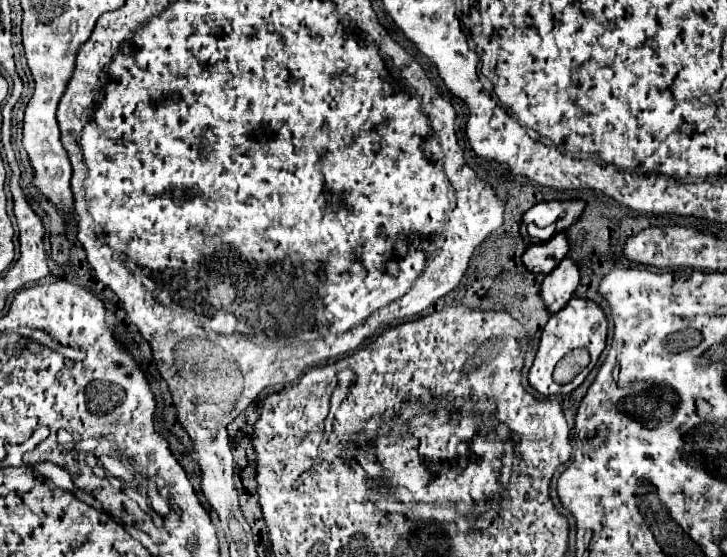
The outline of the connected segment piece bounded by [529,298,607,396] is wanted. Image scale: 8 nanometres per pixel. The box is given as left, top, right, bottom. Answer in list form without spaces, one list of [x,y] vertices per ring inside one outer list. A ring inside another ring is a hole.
[[[571,298],[567,302],[565,308],[561,308],[557,314],[553,314],[541,334],[541,342],[539,342],[539,350],[535,354],[535,362],[529,370],[529,384],[541,392],[543,396],[555,396],[555,394],[569,394],[573,392],[583,380],[585,376],[589,374],[589,370],[595,366],[599,354],[603,352],[605,348],[605,340],[607,340],[607,320],[601,312],[601,308],[595,304],[595,302],[587,302],[587,300],[577,300],[577,298]],[[577,348],[585,348],[591,356],[591,364],[587,370],[583,370],[571,384],[565,384],[565,386],[559,386],[553,382],[551,374],[553,374],[553,368],[555,364],[567,354],[567,352],[573,352]]]

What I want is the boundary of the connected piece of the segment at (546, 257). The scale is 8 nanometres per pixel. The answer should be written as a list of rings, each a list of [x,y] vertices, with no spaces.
[[[557,232],[551,240],[529,246],[521,262],[533,274],[547,274],[559,266],[559,262],[567,256],[567,250],[569,250],[569,244],[567,244],[565,232]]]

